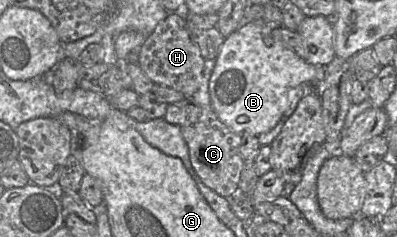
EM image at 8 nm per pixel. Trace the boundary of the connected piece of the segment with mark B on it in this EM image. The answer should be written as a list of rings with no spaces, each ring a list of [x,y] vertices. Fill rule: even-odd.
[[[254,21],[225,38],[209,81],[211,108],[231,131],[256,137],[273,129],[289,107],[290,92],[300,84],[324,79],[324,68],[307,63],[273,34],[264,21]]]

